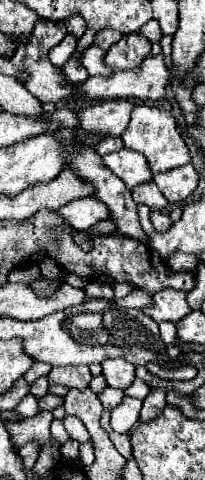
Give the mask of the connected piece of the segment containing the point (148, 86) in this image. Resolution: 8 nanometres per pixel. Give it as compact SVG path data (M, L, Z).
M148 56L136 70L116 72L112 78L90 76L84 84L78 84L78 92L92 98L138 98L160 100L164 98L170 82L170 70L164 56Z

